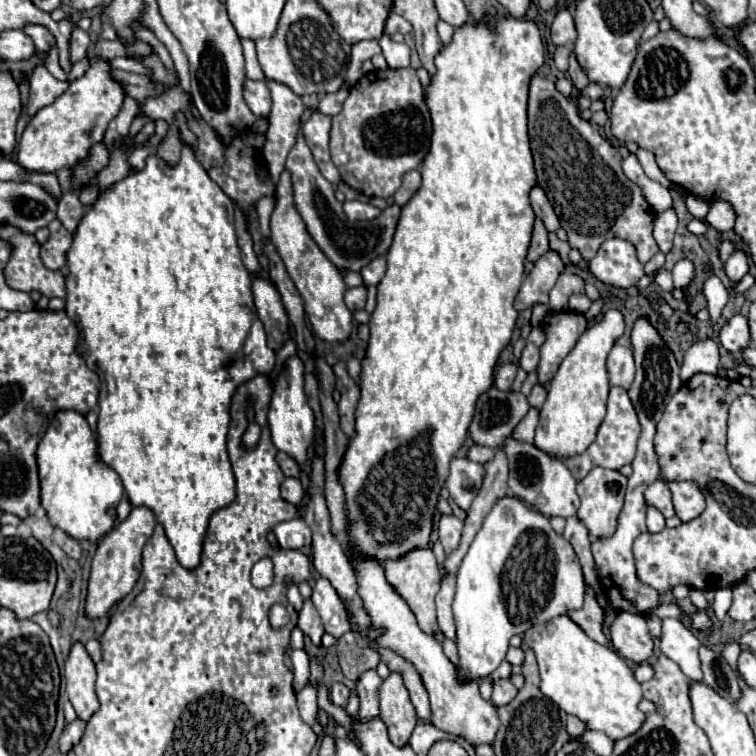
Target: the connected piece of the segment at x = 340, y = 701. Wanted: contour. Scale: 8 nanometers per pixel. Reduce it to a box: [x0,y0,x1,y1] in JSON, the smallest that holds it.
[329,682,349,708]

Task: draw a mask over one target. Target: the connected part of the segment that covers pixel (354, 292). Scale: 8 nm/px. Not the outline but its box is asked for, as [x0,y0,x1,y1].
[345,286,367,312]

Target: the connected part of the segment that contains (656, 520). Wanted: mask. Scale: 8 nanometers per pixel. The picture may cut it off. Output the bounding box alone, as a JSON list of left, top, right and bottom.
[647,508,665,532]

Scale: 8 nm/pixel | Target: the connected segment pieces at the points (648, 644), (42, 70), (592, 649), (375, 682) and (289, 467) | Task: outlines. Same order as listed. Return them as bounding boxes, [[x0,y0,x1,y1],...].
[[609,612,653,664],[29,64,67,116],[523,614,645,740],[357,670,383,720],[277,452,301,478]]

